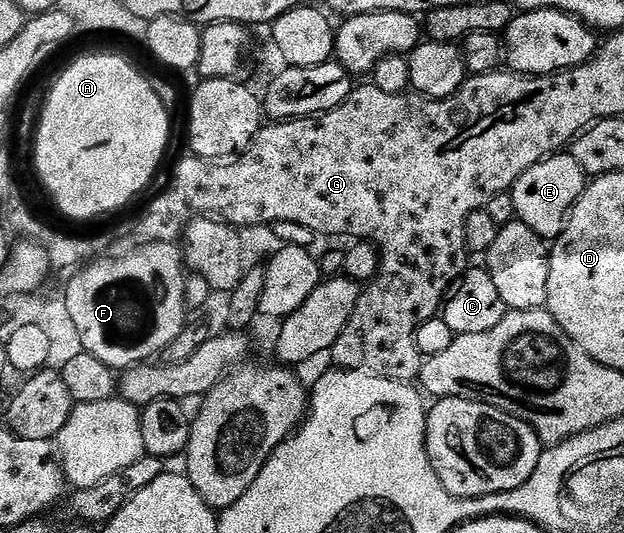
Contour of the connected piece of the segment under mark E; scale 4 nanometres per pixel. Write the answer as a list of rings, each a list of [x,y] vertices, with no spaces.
[[[556,151],[523,169],[510,186],[510,205],[515,216],[545,239],[555,239],[564,229],[568,214],[584,194],[586,174],[571,152]]]

